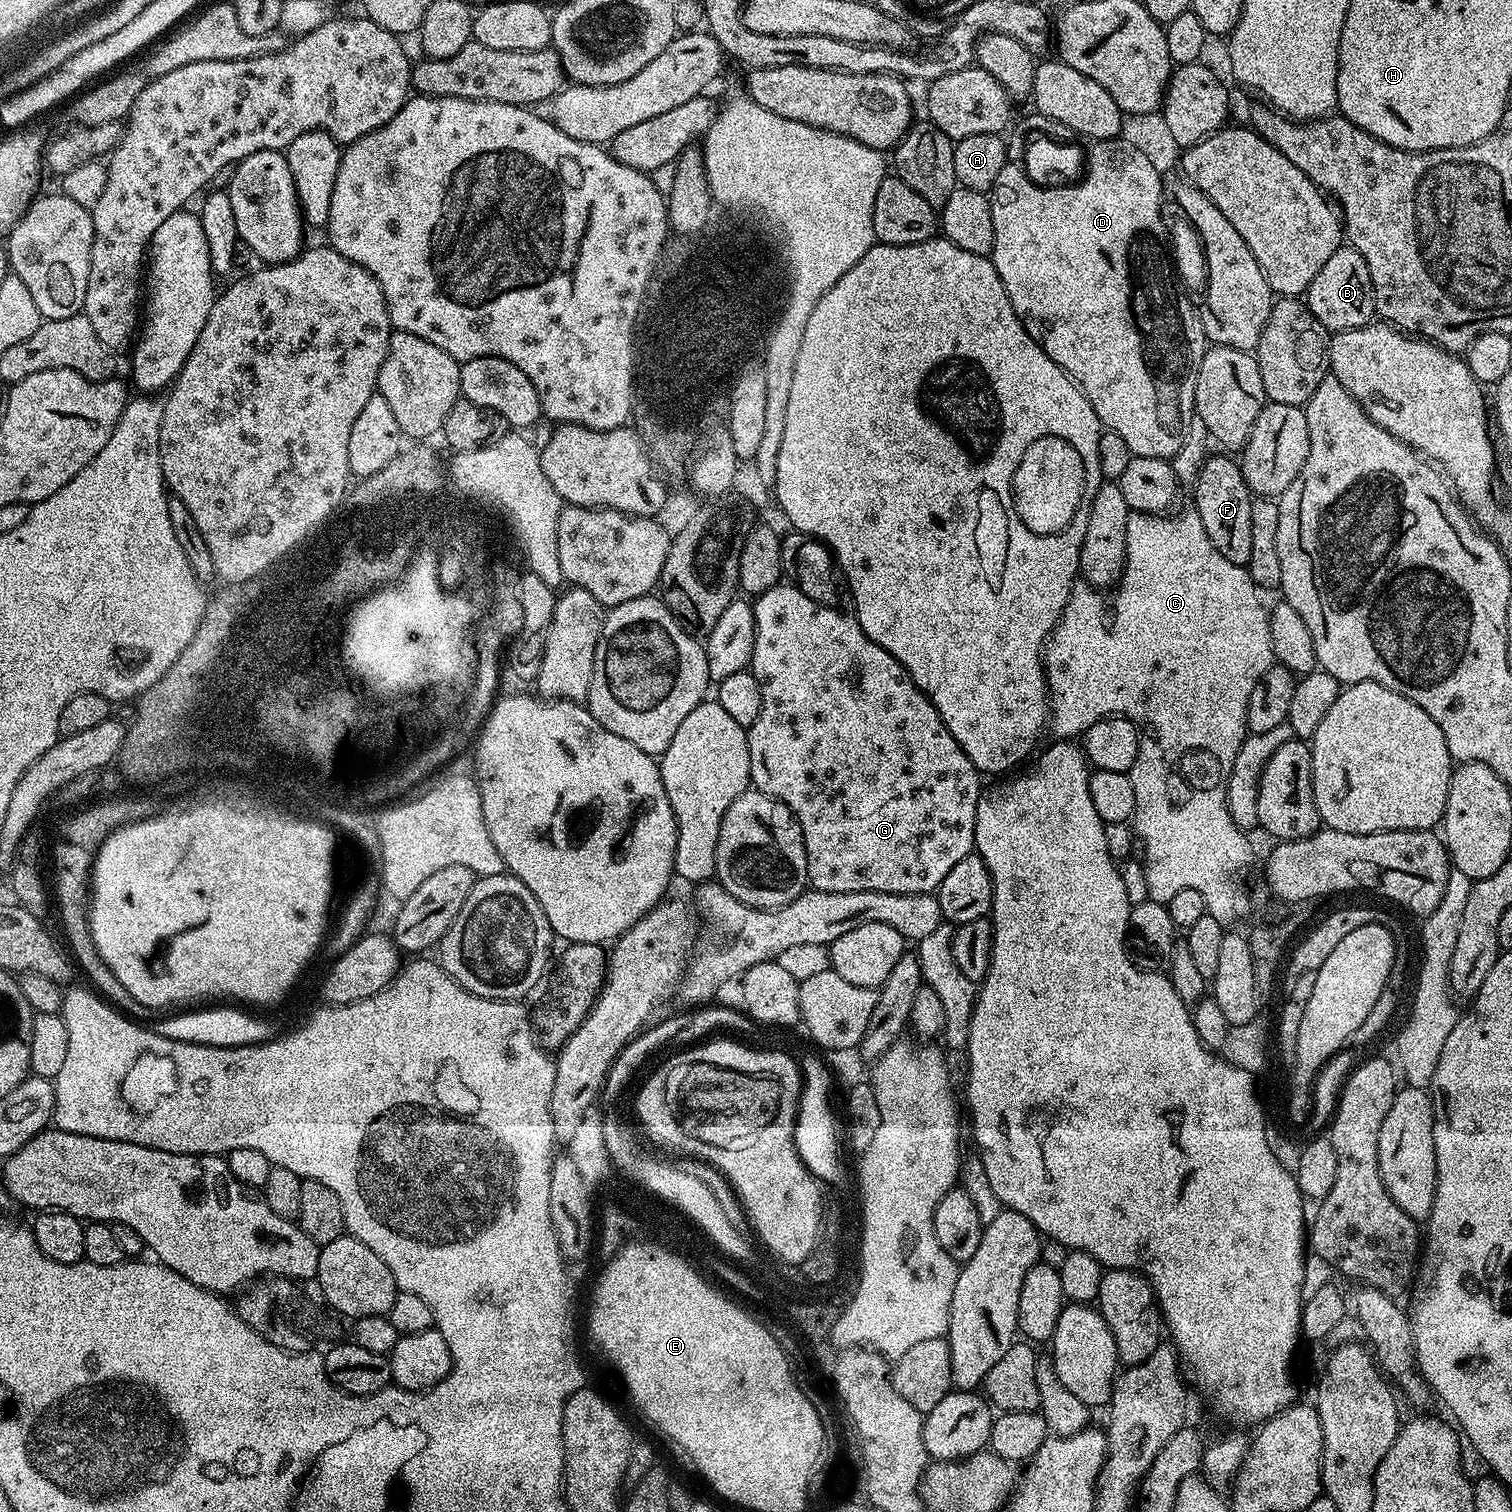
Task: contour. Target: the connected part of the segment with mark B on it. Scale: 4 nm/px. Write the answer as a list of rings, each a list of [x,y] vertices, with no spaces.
[[[1342,246],[1330,254],[1326,266],[1322,266],[1322,270],[1314,274],[1314,282],[1310,282],[1306,303],[1314,318],[1318,318],[1318,322],[1322,322],[1329,333],[1363,328],[1373,319],[1376,311],[1376,295],[1372,292],[1372,279],[1366,258],[1362,258],[1362,254],[1358,254],[1358,250],[1351,246]]]

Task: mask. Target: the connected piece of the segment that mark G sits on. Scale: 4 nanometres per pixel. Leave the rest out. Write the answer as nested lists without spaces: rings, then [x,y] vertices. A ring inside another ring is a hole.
[[[781,582],[776,584],[770,590],[766,590],[761,596],[755,597],[752,604],[754,612],[754,650],[752,651],[752,663],[750,671],[754,674],[754,678],[758,678],[758,690],[762,690],[762,714],[758,714],[758,718],[753,722],[751,728],[747,729],[748,749],[750,750],[750,781],[751,787],[757,792],[764,792],[767,796],[773,796],[776,800],[780,800],[796,815],[796,821],[802,826],[802,834],[804,835],[804,845],[806,846],[806,858],[808,859],[808,882],[809,885],[817,892],[853,892],[854,890],[878,890],[879,892],[889,892],[890,894],[918,894],[919,892],[935,893],[940,887],[942,878],[946,878],[946,874],[950,874],[950,870],[954,870],[957,862],[962,862],[962,858],[966,858],[973,851],[976,842],[976,811],[978,810],[978,798],[982,791],[981,773],[976,771],[976,767],[970,762],[970,758],[962,750],[962,746],[958,746],[958,742],[954,742],[954,738],[950,734],[950,730],[946,730],[946,722],[938,714],[936,707],[928,701],[927,696],[920,691],[919,686],[912,681],[910,674],[899,662],[891,656],[886,650],[882,650],[882,646],[878,646],[868,637],[862,630],[862,626],[857,622],[855,615],[839,612],[836,606],[827,604],[819,604],[810,598],[806,598],[806,594],[802,594],[802,590],[796,587],[792,582]]]

